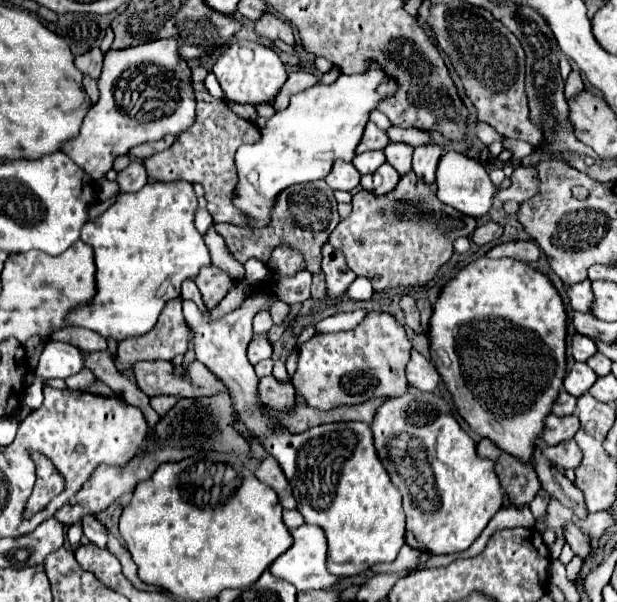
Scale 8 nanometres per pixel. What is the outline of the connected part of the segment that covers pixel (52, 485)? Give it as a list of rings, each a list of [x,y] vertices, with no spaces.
[[[30,452],[36,468],[38,468],[38,482],[34,486],[34,492],[26,504],[24,510],[24,518],[34,516],[34,512],[38,512],[40,508],[48,506],[48,502],[58,496],[60,492],[64,492],[66,488],[66,480],[64,476],[60,476],[60,472],[54,468],[54,464],[40,452]]]

